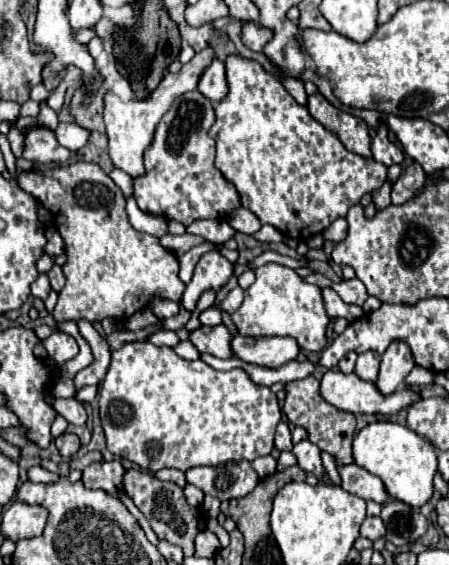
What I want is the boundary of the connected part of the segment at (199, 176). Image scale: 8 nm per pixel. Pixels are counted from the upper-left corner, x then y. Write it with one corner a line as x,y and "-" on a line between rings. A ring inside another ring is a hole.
199,90
175,98
143,154
145,174
135,178
133,196
141,210
157,212
167,220
177,220
187,226
199,218
225,218
239,206
235,188
213,166
215,140
209,138
213,122
213,104

